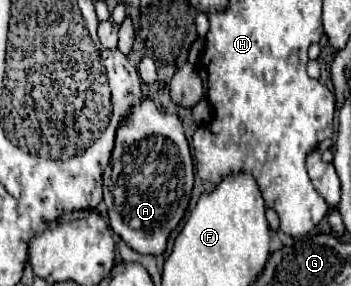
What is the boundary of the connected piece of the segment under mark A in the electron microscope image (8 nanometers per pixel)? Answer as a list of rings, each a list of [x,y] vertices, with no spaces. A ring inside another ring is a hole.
[[[144,98],[138,104],[134,104],[134,108],[130,108],[130,112],[122,118],[122,124],[118,126],[114,152],[110,156],[110,166],[112,166],[112,172],[108,180],[104,178],[104,202],[108,206],[110,228],[136,252],[152,254],[152,256],[162,254],[170,232],[178,226],[178,222],[182,220],[188,208],[192,182],[194,182],[190,146],[178,116],[160,112],[150,98]]]

